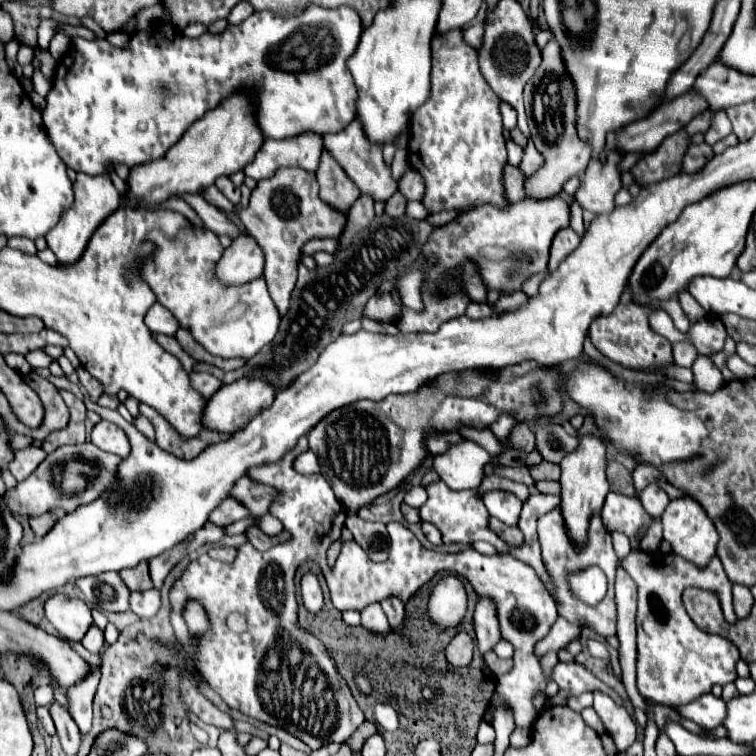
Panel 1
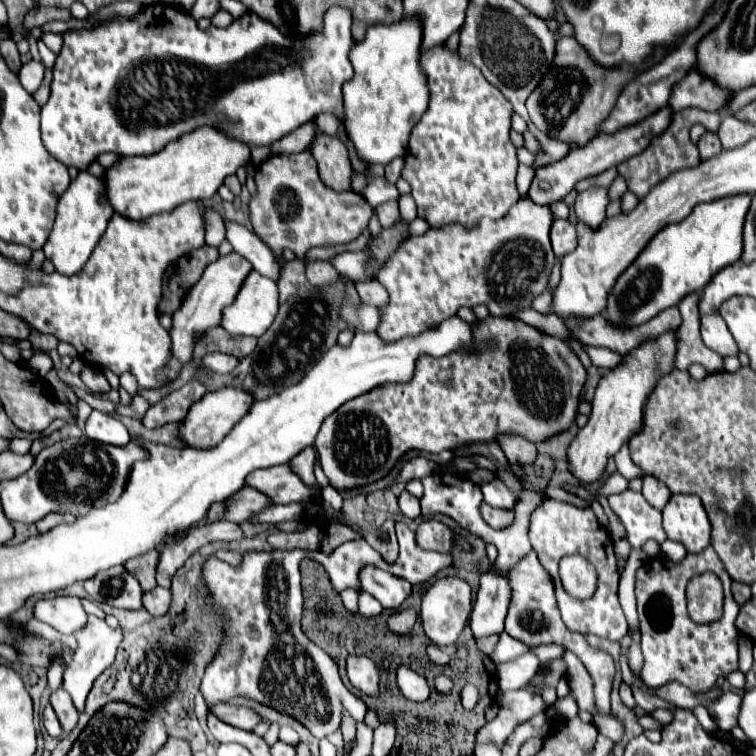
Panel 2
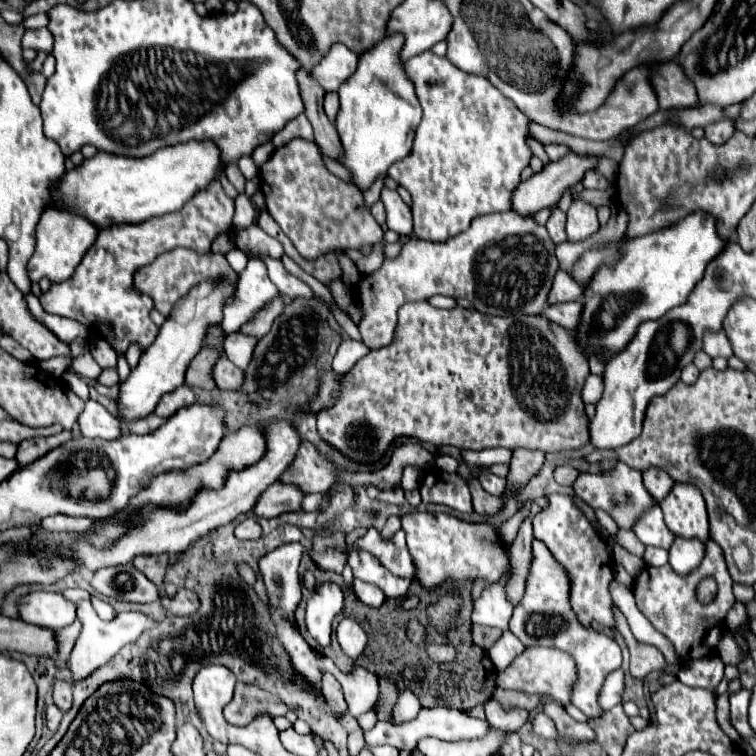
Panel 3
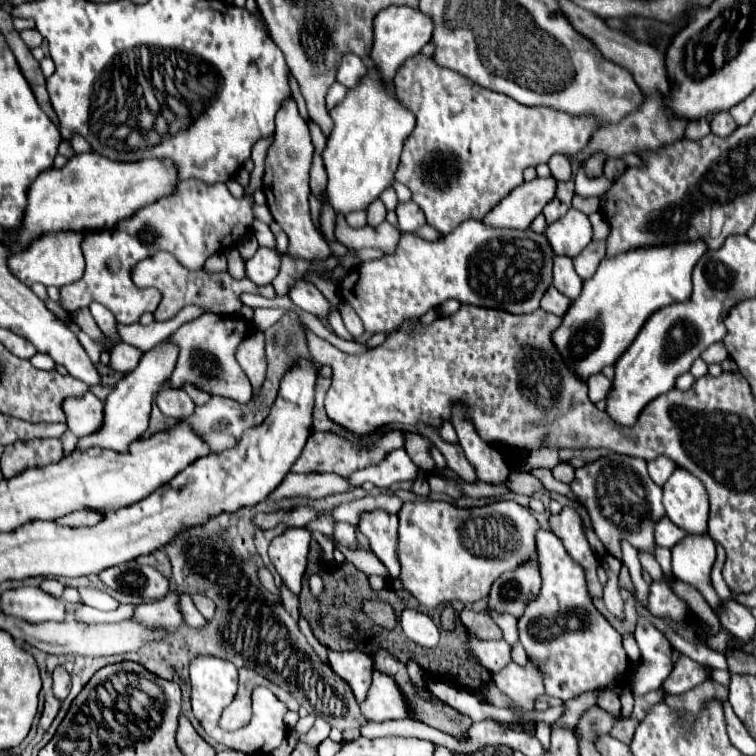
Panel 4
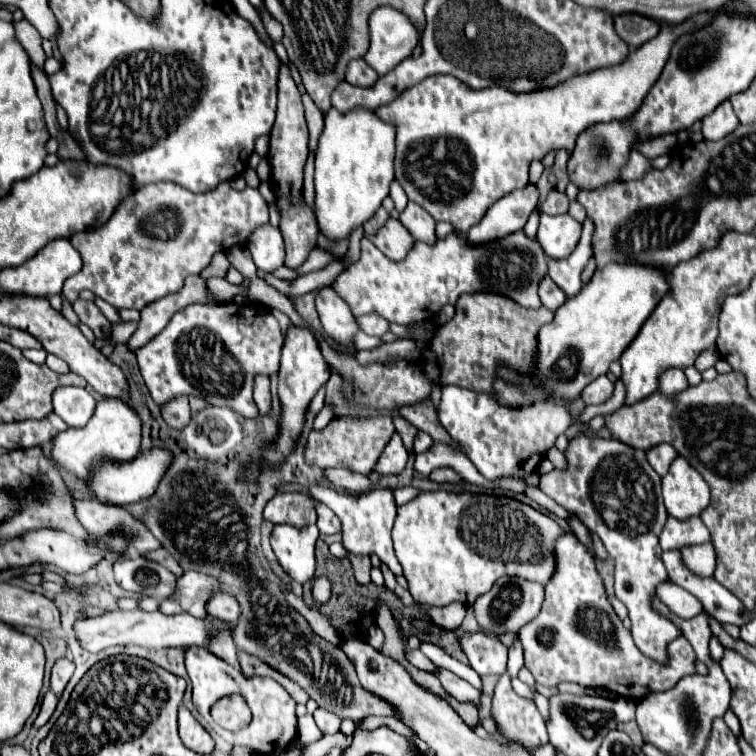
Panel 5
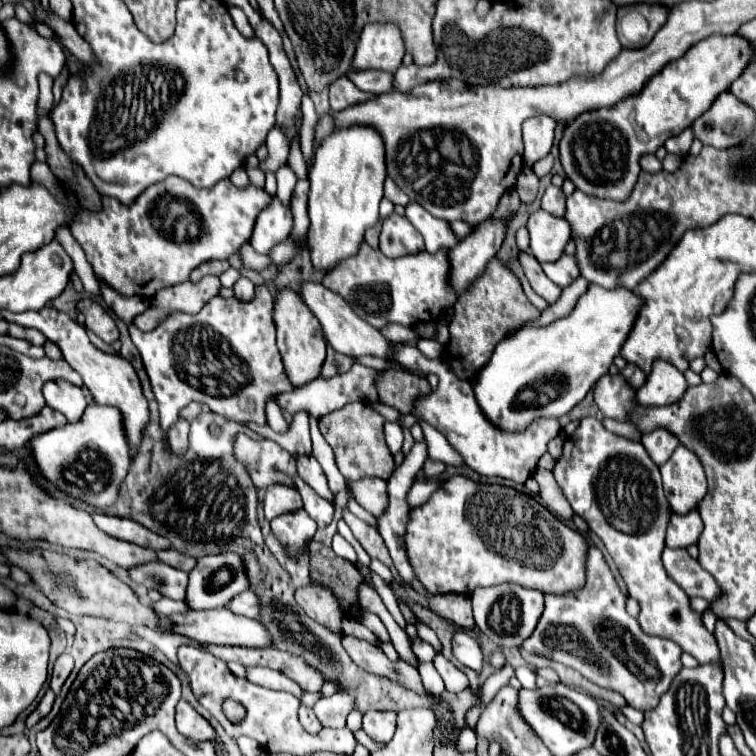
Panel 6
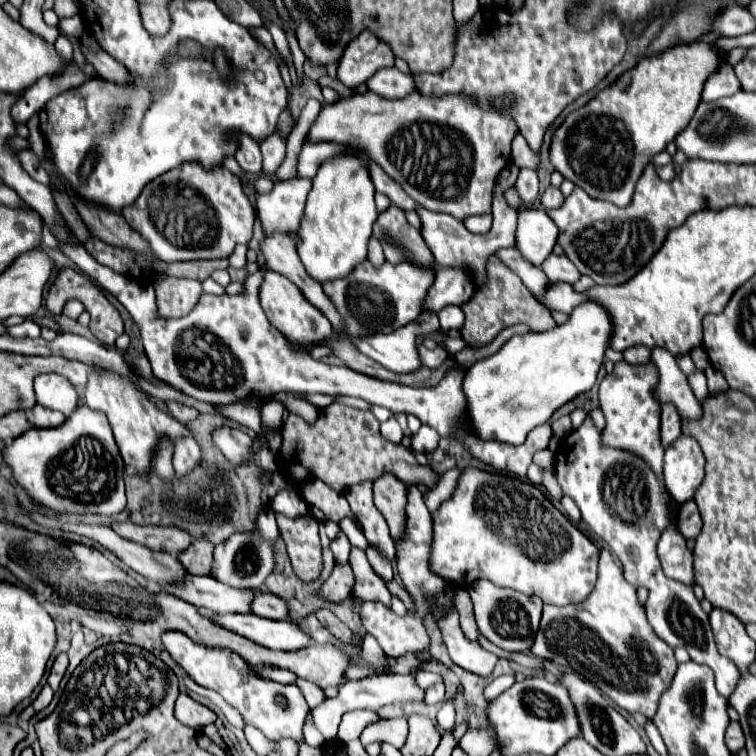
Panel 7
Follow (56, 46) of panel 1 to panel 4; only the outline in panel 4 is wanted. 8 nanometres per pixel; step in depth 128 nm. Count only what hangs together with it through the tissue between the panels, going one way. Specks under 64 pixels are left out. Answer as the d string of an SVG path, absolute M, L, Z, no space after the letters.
M32 28L32 30L22 30L20 36L22 36L22 40L24 40L24 44L26 44L28 48L38 48L38 46L42 44L42 36L40 36L40 32L38 32L36 28Z

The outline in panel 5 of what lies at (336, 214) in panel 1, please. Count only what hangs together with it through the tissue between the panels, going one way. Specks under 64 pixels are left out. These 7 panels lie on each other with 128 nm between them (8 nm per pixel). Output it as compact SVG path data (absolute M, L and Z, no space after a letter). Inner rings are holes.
M280 64L278 72L278 112L276 122L270 132L270 154L268 160L272 164L272 184L276 190L276 198L282 206L280 230L284 232L286 242L286 266L298 268L314 249L319 229L314 212L302 204L302 168L308 156L308 126L304 118L304 106L300 98L300 90L290 76L286 64ZM388 218L384 228L380 228L376 236L370 236L370 240L390 260L402 260L416 242L414 236L408 232L408 228L404 228L404 224L400 224L400 220L394 220L394 218Z

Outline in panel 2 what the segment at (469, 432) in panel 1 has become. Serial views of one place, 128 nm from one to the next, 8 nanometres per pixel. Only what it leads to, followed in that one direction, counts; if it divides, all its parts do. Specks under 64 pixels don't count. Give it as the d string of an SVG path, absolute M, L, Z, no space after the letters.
M500 436L500 446L506 454L506 458L510 462L514 462L514 466L532 466L536 462L536 456L538 456L538 450L532 442L524 440L524 438L518 438L518 436Z

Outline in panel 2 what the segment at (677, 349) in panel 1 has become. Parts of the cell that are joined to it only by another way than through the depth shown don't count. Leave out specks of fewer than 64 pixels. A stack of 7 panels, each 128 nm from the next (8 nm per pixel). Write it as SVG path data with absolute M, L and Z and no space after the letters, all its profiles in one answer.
M688 294L678 304L678 308L682 312L682 328L680 328L682 344L680 344L680 352L676 352L676 368L686 370L692 364L700 364L700 366L708 368L708 372L720 372L722 358L704 346L700 332L698 332L698 322L700 322L698 298L700 298L700 294Z

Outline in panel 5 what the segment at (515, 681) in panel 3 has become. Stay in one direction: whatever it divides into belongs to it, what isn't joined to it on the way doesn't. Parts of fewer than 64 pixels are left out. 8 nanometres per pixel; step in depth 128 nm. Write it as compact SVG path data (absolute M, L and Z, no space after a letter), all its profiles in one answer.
M502 674L496 684L492 698L492 718L498 732L508 742L518 742L530 752L548 742L544 718L540 716L536 704L512 690L508 674Z

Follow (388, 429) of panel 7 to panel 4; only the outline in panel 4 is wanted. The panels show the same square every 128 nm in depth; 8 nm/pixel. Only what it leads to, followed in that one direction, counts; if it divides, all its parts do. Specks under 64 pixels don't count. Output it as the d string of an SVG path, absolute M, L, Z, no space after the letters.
M404 448L392 450L382 462L368 466L350 476L354 486L362 486L364 482L372 482L380 488L390 488L392 484L400 484L406 480L414 480L418 476L418 466L408 458Z

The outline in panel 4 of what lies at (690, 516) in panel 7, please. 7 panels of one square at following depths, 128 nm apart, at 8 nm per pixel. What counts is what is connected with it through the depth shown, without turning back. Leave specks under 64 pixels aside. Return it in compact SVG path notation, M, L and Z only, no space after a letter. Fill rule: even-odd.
M662 518L656 524L656 544L662 548L672 548L674 544L678 544L680 540L684 540L688 532L682 532L676 524L672 524L668 518ZM716 544L716 552L716 560L711 572L712 584L718 596L721 599L728 600L733 598L733 596L722 576L722 569L725 563L726 554L724 548L722 548L720 544Z

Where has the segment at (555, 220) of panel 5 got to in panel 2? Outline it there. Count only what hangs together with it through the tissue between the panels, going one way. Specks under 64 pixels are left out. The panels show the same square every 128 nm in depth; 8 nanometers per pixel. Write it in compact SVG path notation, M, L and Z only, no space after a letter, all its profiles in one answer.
M588 188L578 194L574 212L578 222L584 222L590 228L598 228L606 218L608 190L606 188Z

